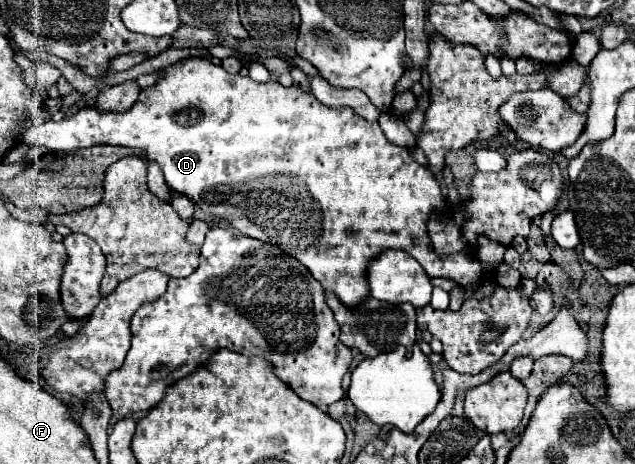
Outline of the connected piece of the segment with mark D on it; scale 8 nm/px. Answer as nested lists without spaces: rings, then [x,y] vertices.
[[[190,57],[190,59],[184,59],[184,61],[176,63],[176,65],[164,67],[164,69],[160,69],[160,75],[162,77],[152,87],[144,87],[140,91],[138,101],[128,111],[114,113],[114,111],[100,111],[96,107],[84,107],[76,115],[72,115],[70,119],[62,119],[60,123],[46,121],[42,125],[30,127],[24,133],[22,142],[28,147],[44,147],[48,151],[74,151],[74,149],[80,149],[80,147],[94,147],[94,145],[124,145],[124,147],[144,149],[146,151],[144,159],[156,161],[160,165],[160,169],[164,171],[164,179],[166,179],[168,187],[174,193],[186,195],[202,211],[206,211],[210,215],[216,215],[220,219],[226,219],[242,235],[248,235],[248,237],[278,245],[284,253],[288,253],[290,257],[296,257],[312,273],[312,277],[328,293],[334,293],[348,309],[358,307],[360,303],[364,303],[370,297],[370,285],[368,285],[368,277],[366,277],[368,265],[372,263],[374,257],[378,257],[386,249],[398,249],[398,251],[404,251],[404,253],[412,255],[424,267],[428,277],[444,277],[444,279],[454,281],[460,287],[470,287],[470,285],[480,281],[482,263],[474,255],[468,255],[468,253],[438,255],[434,251],[432,239],[428,235],[428,221],[430,221],[432,213],[440,211],[446,205],[440,183],[426,167],[422,167],[420,163],[416,163],[412,159],[412,155],[410,155],[410,151],[406,147],[398,147],[398,145],[390,143],[386,139],[386,135],[382,133],[380,123],[370,123],[370,121],[358,117],[350,109],[330,109],[330,107],[322,105],[312,93],[306,93],[306,91],[302,91],[300,87],[294,87],[294,85],[292,87],[282,87],[278,81],[258,83],[258,81],[252,81],[250,77],[230,75],[220,65],[214,65],[210,59],[202,59],[202,57]]]

